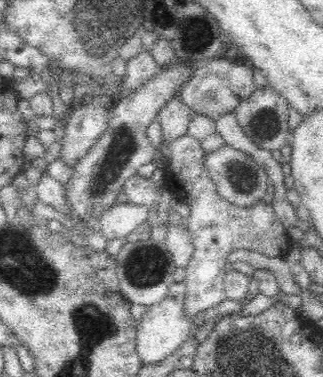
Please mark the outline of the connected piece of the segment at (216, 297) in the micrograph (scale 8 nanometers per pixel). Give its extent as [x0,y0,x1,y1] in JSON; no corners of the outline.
[165,136,291,320]

